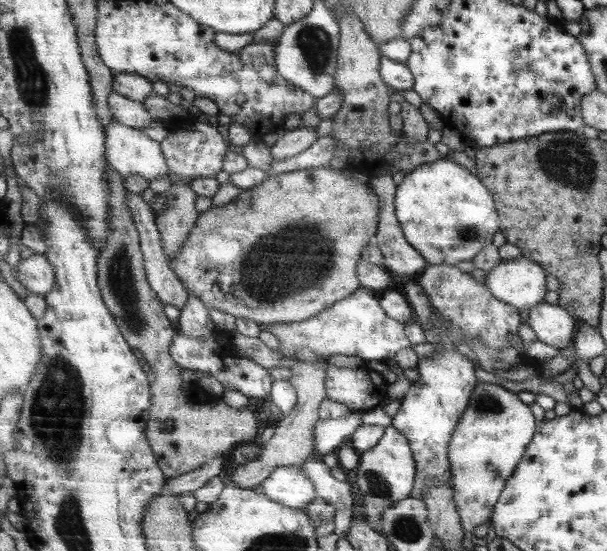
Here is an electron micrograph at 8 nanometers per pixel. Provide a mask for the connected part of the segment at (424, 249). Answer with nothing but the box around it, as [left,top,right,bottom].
[395,157,501,265]

